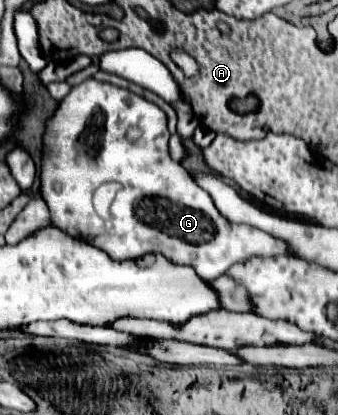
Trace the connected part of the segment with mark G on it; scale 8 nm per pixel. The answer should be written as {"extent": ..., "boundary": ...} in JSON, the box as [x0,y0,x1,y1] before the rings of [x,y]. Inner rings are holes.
{"extent":[39,78,289,280],"boundary":[[[89,78],[79,86],[73,86],[71,92],[59,102],[55,114],[47,120],[47,128],[43,134],[43,160],[39,174],[39,192],[47,202],[51,212],[51,224],[61,228],[61,232],[71,232],[77,238],[87,240],[89,244],[107,252],[113,260],[135,260],[135,256],[143,256],[149,252],[161,252],[167,260],[175,260],[179,264],[191,266],[201,280],[213,280],[215,276],[223,276],[235,262],[241,262],[249,256],[279,256],[289,254],[287,244],[261,232],[247,224],[231,224],[227,222],[217,208],[213,206],[211,196],[201,190],[191,174],[169,156],[169,130],[165,112],[161,112],[155,104],[141,100],[141,96],[117,88],[107,82],[99,82]],[[127,128],[139,128],[141,138],[129,140]],[[105,182],[119,182],[123,188],[115,196],[111,206],[111,218],[103,220],[93,208],[93,194],[97,186]]]}

